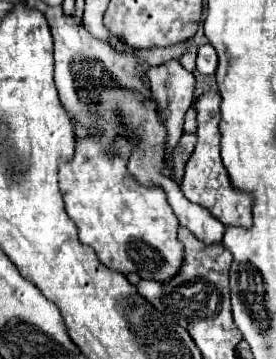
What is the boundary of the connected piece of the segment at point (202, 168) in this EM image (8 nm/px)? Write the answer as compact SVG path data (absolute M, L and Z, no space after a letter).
M205 92L203 96L195 98L193 102L195 110L197 110L197 144L195 150L189 158L189 162L185 164L185 176L181 180L181 190L185 194L185 198L189 202L195 202L203 208L207 208L219 222L223 224L233 224L233 226L243 226L249 228L251 226L251 210L253 210L253 194L245 192L245 190L235 190L235 186L231 184L231 178L221 162L219 156L219 106L221 106L221 96L219 92Z

